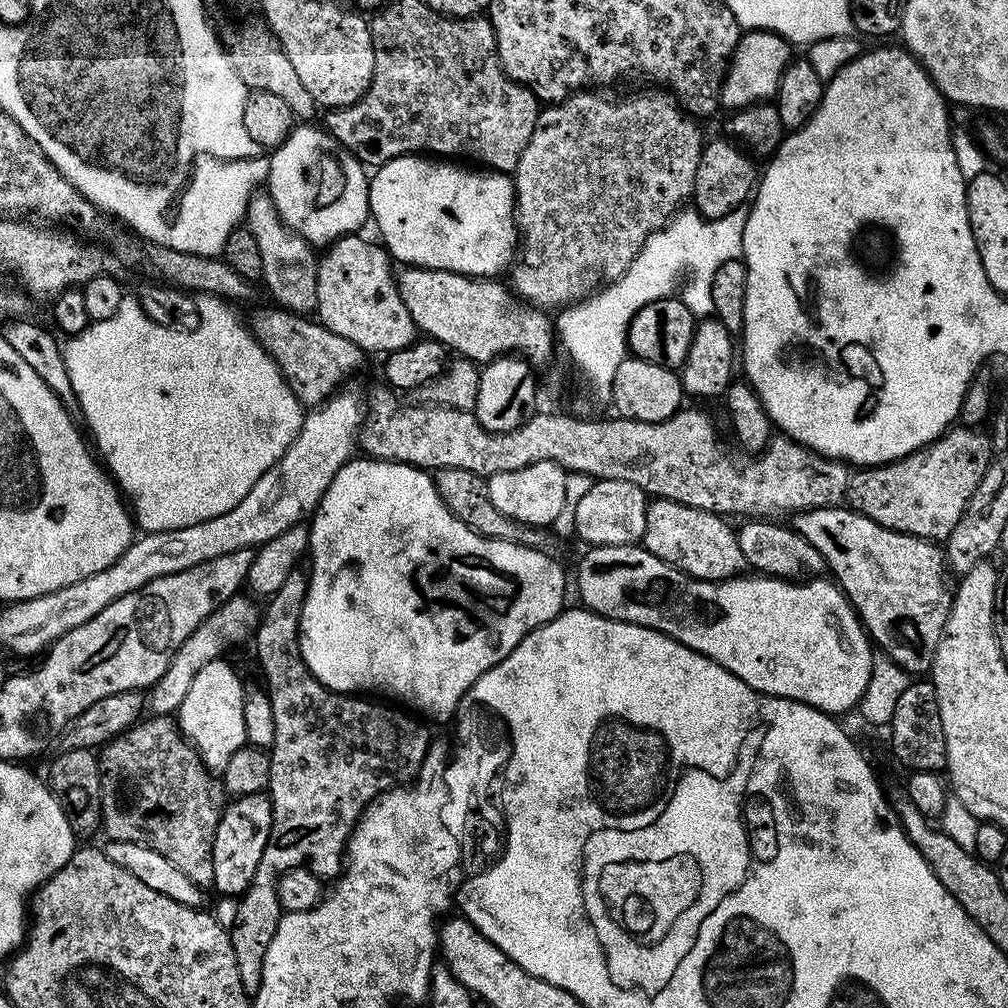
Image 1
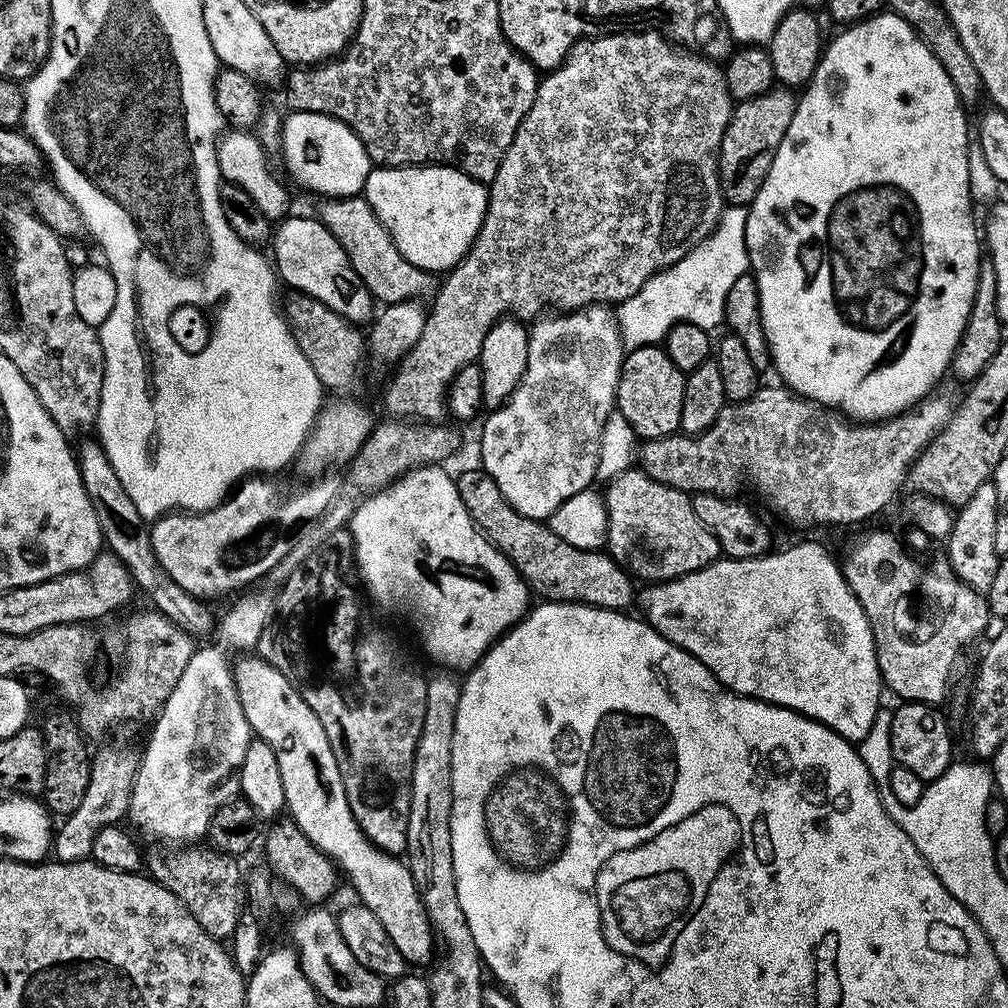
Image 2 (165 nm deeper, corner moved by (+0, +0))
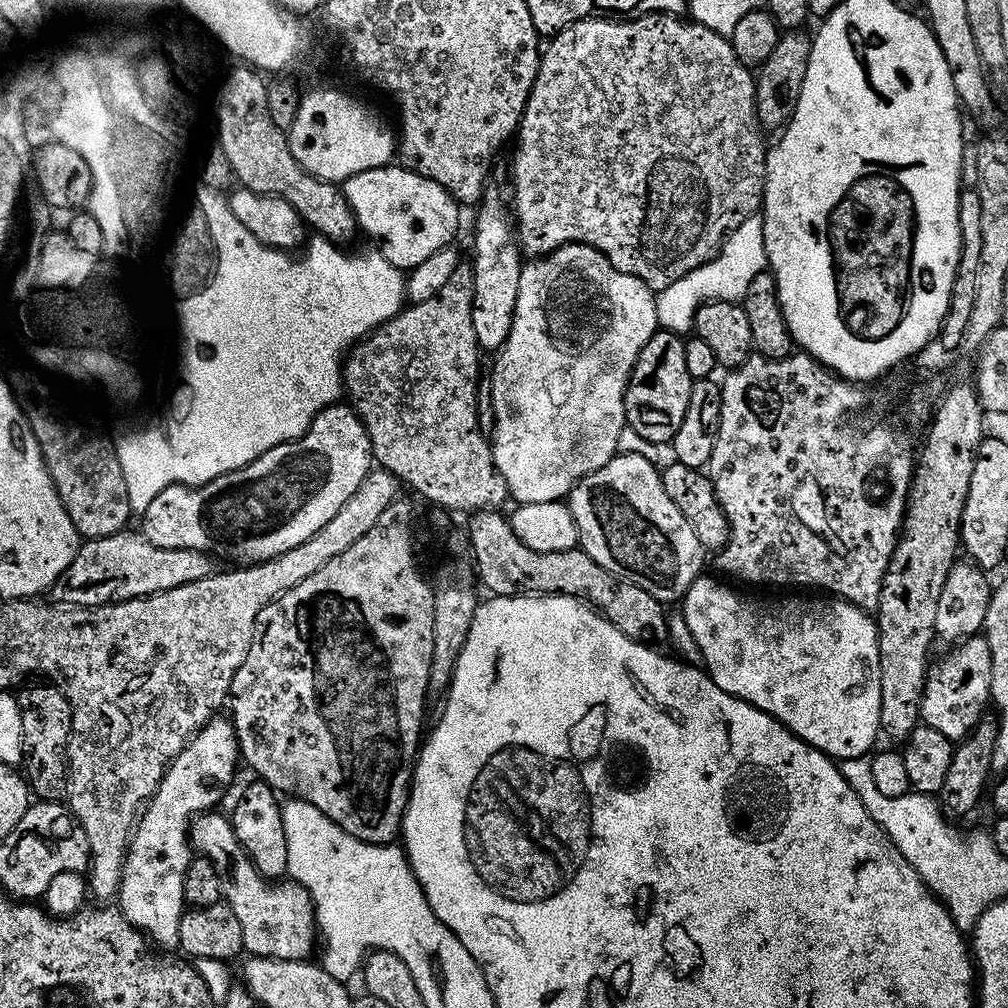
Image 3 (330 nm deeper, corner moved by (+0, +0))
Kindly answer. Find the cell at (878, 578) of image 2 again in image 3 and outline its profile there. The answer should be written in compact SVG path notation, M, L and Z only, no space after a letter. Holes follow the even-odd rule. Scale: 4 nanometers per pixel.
M977 634L959 641L940 660L931 665L924 677L924 693L920 699L920 719L923 723L934 726L941 734L946 734L953 742L959 742L970 735L974 726L985 719L984 707L989 707L992 687L990 670L992 655L990 646L983 635Z

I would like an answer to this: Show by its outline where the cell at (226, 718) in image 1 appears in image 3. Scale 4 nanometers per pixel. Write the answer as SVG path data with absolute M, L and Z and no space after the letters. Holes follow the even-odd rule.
M217 714L206 721L187 746L173 758L162 782L156 787L156 793L144 805L134 825L138 838L129 840L128 852L124 856L118 910L153 945L161 944L164 947L161 949L175 949L180 942L178 926L186 911L184 879L188 865L194 860L190 825L195 817L217 807L216 803L223 798L224 791L236 776L236 764L236 730L227 715Z

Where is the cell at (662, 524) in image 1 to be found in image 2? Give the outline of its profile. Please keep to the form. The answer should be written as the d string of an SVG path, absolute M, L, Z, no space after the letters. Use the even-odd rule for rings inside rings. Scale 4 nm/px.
M636 466L617 476L607 488L608 492L603 493L604 504L608 507L606 548L612 559L623 564L633 577L641 576L644 582L676 580L688 572L697 572L699 568L705 568L721 555L720 544L714 534L710 534L710 530L702 526L702 522L698 522L698 514L694 514L689 493L679 492L677 488L671 488L650 478Z

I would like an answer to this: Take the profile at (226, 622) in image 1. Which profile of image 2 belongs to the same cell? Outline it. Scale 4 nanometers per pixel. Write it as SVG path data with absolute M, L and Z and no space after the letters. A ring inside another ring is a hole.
M100 752L95 753L91 761L90 782L86 786L86 794L78 810L63 821L64 824L54 832L54 856L62 864L87 860L92 855L94 838L101 828L116 826L120 819L128 816L128 807L132 797L132 787L136 771L140 765L140 756L132 752Z

